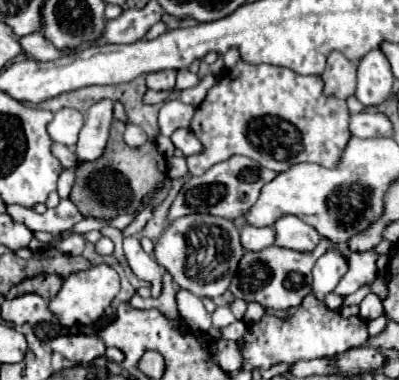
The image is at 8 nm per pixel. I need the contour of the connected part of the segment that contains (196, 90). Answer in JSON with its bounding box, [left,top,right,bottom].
[179,75,217,107]

